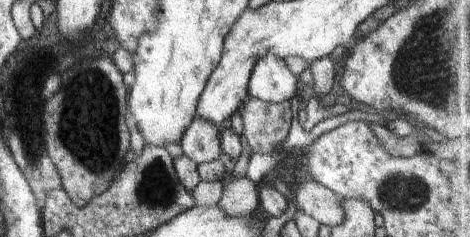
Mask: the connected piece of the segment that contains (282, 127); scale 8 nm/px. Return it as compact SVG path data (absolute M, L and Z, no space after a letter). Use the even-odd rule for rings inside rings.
M248 97L243 104L243 135L252 153L273 153L286 140L292 125L293 112L289 101L268 104Z

